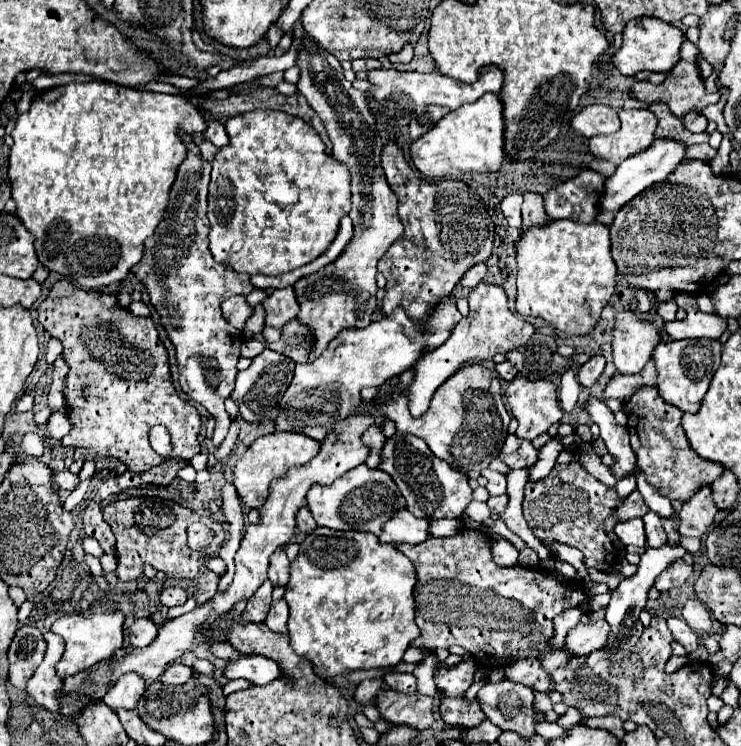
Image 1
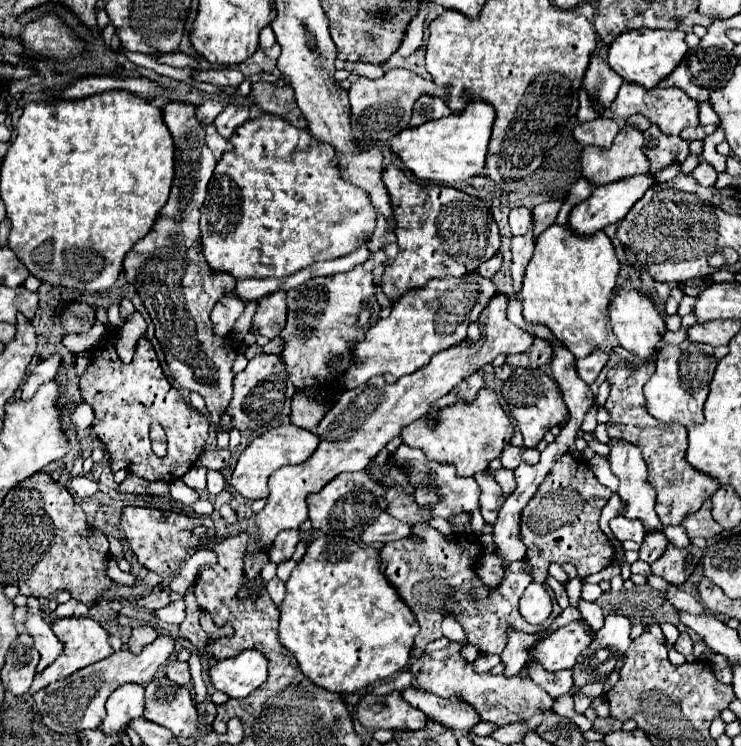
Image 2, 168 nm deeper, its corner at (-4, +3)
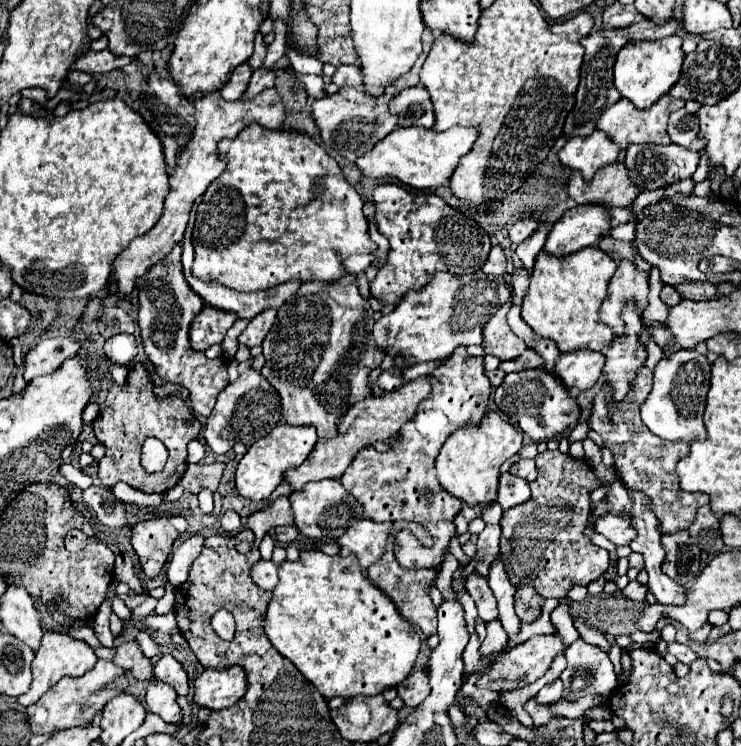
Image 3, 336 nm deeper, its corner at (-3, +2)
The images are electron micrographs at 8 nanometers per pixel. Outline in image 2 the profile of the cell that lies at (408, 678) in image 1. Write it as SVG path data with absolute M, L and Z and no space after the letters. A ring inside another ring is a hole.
M408 686L402 694L406 702L420 708L422 712L428 714L428 718L444 726L458 730L472 730L472 726L480 722L476 710L458 698L438 698L416 686Z

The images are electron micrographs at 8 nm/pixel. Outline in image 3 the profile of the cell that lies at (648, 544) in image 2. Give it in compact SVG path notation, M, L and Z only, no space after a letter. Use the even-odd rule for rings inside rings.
M631 553L629 555L629 571L627 571L627 577L633 581L641 569L643 569L643 557L639 553Z

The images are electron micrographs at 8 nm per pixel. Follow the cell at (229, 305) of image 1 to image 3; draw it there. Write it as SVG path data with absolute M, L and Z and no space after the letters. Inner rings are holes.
M203 307L189 329L189 341L195 351L205 351L207 347L221 343L227 329L237 321L233 313L223 313L213 307Z

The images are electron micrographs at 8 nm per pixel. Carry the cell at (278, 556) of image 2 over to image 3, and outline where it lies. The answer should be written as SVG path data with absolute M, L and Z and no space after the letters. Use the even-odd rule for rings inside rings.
M285 525L285 527L275 527L273 529L273 535L275 535L275 541L281 543L281 545L289 545L295 541L295 537L299 535L299 531L295 529L295 525Z

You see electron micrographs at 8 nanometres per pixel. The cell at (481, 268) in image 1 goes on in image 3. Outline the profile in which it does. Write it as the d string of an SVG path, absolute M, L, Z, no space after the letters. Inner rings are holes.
M493 243L491 253L489 253L489 257L487 257L485 265L483 265L483 273L503 275L503 273L505 273L505 265L507 265L507 261L505 261L505 253L503 253L503 249L501 249L497 243Z

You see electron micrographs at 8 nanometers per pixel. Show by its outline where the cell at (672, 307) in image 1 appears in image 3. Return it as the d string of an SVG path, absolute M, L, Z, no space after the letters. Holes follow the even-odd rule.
M665 285L663 287L663 291L661 291L661 301L667 305L667 307L671 307L671 305L677 305L679 303L679 299L681 299L681 295L671 287L671 285Z

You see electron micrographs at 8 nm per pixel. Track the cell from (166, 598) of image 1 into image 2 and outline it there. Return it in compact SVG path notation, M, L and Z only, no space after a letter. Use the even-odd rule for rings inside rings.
M158 590L158 592L152 592L152 594L142 596L142 598L138 596L136 600L138 600L140 606L146 606L148 610L158 610L158 608L164 608L164 606L168 606L172 602L170 592L166 592L166 590Z

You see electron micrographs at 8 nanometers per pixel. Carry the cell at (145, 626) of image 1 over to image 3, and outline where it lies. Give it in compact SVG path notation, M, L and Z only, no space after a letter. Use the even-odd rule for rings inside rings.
M129 641L129 643L117 645L115 647L113 663L117 667L121 667L123 671L129 671L139 681L149 681L153 677L153 673L151 673L153 671L151 661L143 655L143 651L137 645L137 641Z

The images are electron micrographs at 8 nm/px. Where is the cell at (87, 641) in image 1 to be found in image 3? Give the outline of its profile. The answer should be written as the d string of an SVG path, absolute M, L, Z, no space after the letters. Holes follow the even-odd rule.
M45 631L43 635L43 641L41 641L41 647L39 651L35 653L35 661L33 661L33 681L31 681L31 687L27 693L23 693L17 701L19 705L23 707L29 707L33 705L49 687L53 687L61 677L79 677L83 675L87 669L91 669L93 665L97 663L97 657L93 653L93 649L85 643L85 641L79 641L79 639L73 639L69 637L65 631Z

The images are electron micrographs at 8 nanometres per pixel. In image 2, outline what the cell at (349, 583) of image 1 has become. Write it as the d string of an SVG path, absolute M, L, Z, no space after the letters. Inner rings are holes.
M320 536L314 542L308 544L308 550L304 554L304 558L296 564L296 568L290 574L290 580L286 582L286 598L280 606L280 642L296 656L302 672L316 682L318 686L324 686L330 692L358 692L360 688L370 686L376 680L386 680L392 678L392 674L396 674L398 670L402 670L408 664L410 658L410 650L414 646L414 638L420 632L416 618L412 616L412 610L408 606L404 606L404 600L400 600L400 594L394 592L392 584L388 584L388 578L384 576L384 572L380 570L380 552L372 546L354 542L352 538L344 538L344 536Z

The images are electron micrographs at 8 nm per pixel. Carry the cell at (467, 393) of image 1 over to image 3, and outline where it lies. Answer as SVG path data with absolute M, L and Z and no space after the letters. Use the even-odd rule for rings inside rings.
M489 411L479 427L463 427L457 429L447 441L443 443L443 449L435 461L437 465L437 477L445 491L455 495L457 499L465 501L467 505L475 507L479 505L491 505L491 501L497 499L497 487L499 487L499 467L519 449L523 447L521 433L505 423L495 411Z

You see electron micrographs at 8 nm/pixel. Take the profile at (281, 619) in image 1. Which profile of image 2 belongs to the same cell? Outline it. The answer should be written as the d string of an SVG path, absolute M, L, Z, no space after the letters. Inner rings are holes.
M274 578L272 582L268 582L266 590L268 590L268 594L270 594L272 602L274 602L276 606L280 606L280 604L282 604L282 600L284 600L284 584L282 584L278 578Z

